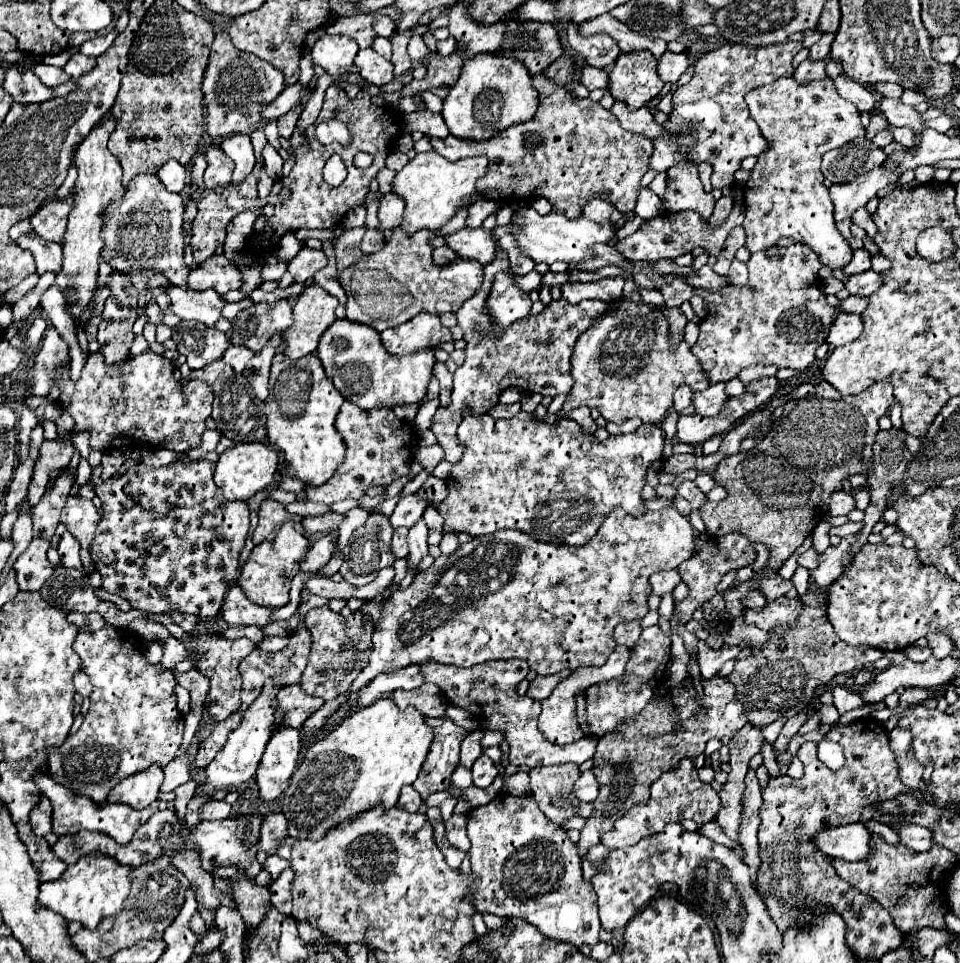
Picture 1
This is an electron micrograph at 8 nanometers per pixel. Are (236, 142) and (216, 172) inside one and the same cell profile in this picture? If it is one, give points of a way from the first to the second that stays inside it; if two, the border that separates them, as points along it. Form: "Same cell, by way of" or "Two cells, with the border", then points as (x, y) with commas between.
Two cells, with the border (218, 142), (221, 144), (223, 151), (225, 151), (225, 153), (232, 159), (232, 162), (234, 162), (234, 173), (232, 176), (232, 182)

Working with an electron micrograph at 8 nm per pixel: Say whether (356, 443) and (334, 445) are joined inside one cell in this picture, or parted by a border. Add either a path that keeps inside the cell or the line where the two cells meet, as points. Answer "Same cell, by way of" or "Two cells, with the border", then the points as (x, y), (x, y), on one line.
Two cells, with the border (323, 483), (326, 483), (333, 477), (337, 467), (345, 460), (345, 441), (343, 441), (342, 435), (335, 427), (337, 413), (340, 406), (343, 405)

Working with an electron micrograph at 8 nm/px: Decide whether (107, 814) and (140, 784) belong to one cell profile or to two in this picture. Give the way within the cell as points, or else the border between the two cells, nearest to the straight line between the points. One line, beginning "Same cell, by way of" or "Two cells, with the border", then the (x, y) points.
Two cells, with the border (105, 803), (125, 804), (129, 807), (138, 810), (143, 810), (146, 809), (151, 803), (153, 803), (153, 801), (157, 800)

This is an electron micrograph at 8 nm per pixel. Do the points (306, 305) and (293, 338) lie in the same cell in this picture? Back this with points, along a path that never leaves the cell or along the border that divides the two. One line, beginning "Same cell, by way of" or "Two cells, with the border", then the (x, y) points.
Same cell, by way of (301, 322)

